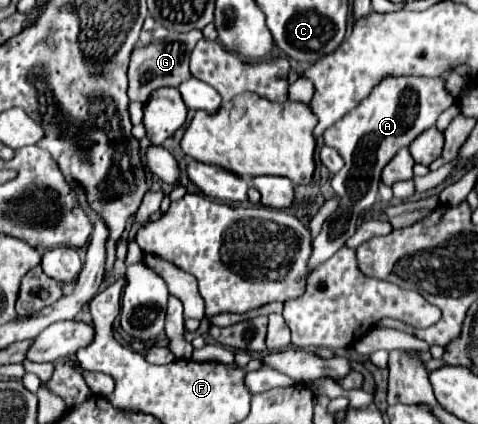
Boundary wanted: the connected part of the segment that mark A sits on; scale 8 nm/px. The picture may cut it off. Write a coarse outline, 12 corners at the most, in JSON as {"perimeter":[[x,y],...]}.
{"perimeter":[[442,76],[384,78],[324,132],[340,214],[308,270],[356,232],[380,174],[456,102]]}

